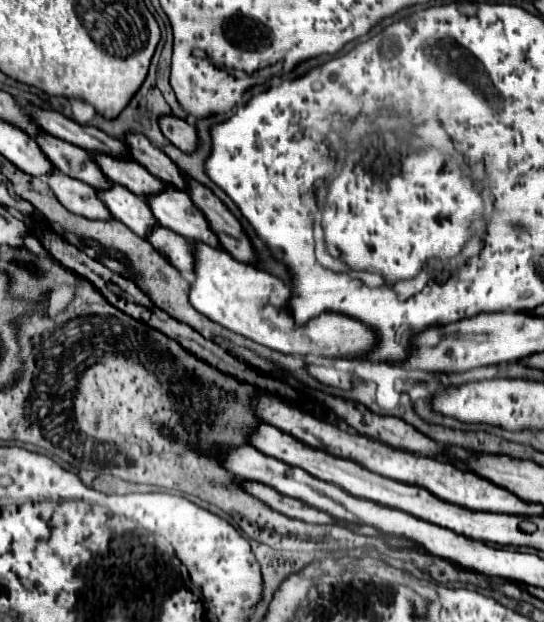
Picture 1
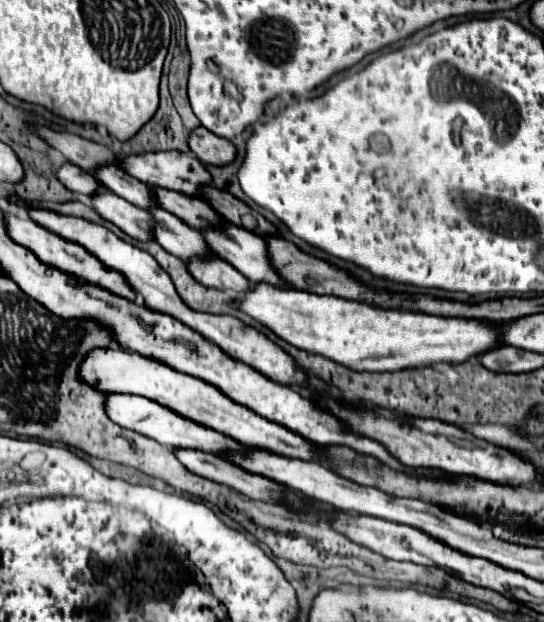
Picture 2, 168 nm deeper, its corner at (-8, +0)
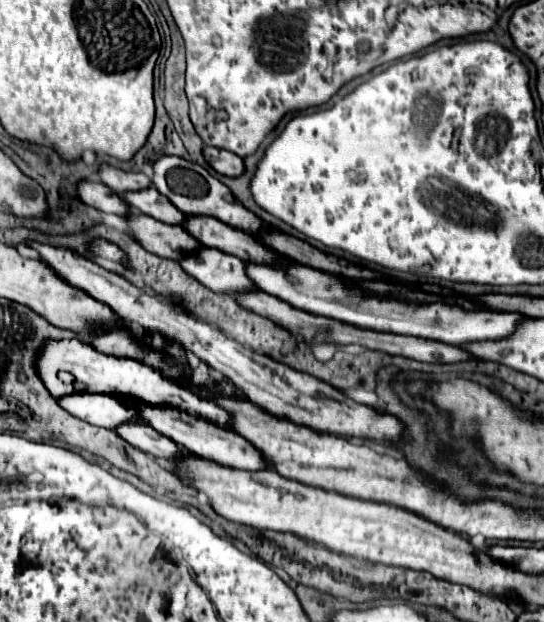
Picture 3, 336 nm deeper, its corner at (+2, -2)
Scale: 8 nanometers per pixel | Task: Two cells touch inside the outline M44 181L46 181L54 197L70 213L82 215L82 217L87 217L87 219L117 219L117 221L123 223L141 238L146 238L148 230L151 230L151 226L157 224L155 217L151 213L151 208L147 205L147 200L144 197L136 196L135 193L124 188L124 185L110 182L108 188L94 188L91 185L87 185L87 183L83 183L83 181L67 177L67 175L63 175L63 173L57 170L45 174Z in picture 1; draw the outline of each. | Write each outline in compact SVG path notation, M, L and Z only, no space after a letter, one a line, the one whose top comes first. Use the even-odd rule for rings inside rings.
M57 170L45 174L44 181L54 197L70 213L82 215L87 219L112 219L106 205L103 205L102 200L98 199L96 188L91 185L73 179L73 177L67 177Z
M110 182L108 188L96 188L96 194L106 205L112 219L117 219L141 238L146 238L151 226L157 224L147 200L136 196L124 185Z

